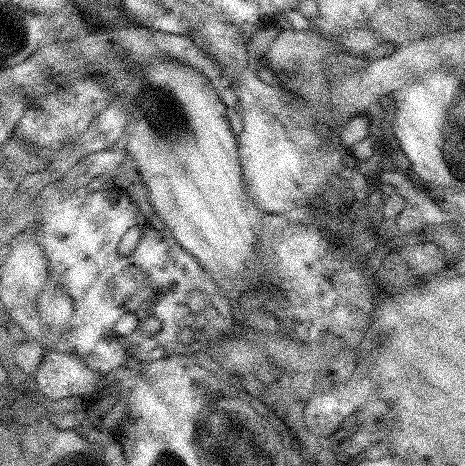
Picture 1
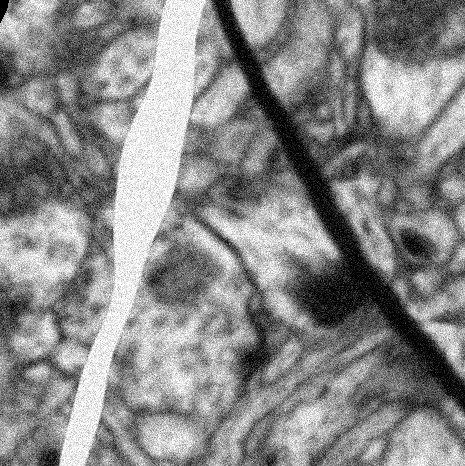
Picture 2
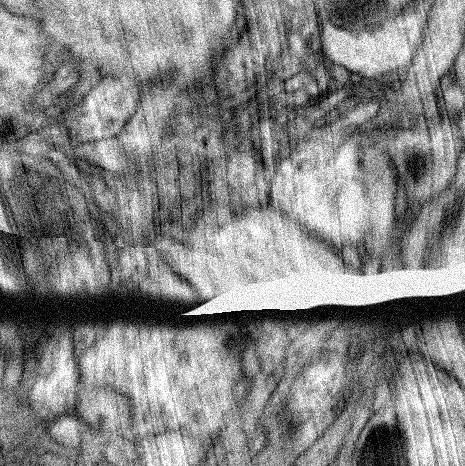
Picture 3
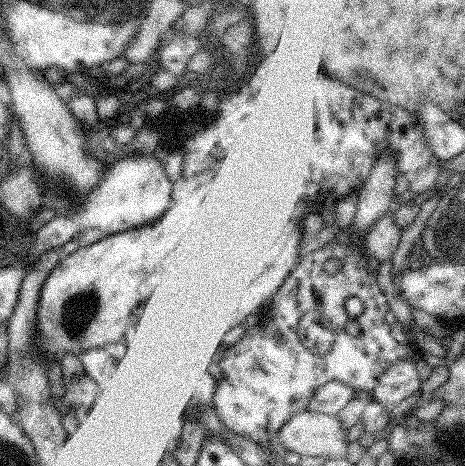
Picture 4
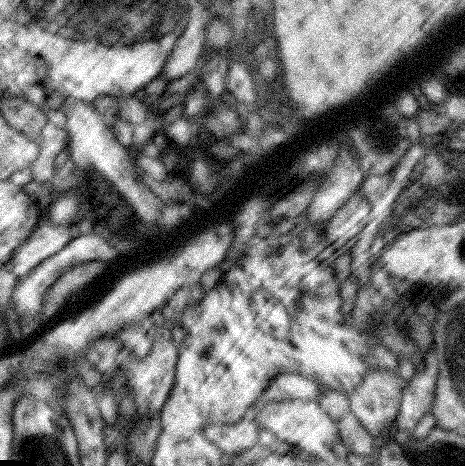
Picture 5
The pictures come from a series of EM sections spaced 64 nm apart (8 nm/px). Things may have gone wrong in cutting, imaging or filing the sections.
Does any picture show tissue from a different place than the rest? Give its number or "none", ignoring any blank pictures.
none

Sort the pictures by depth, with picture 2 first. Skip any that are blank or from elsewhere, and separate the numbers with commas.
2, 3, 1, 4, 5

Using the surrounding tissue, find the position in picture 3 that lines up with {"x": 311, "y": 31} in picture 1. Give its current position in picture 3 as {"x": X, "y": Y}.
{"x": 458, "y": 147}

